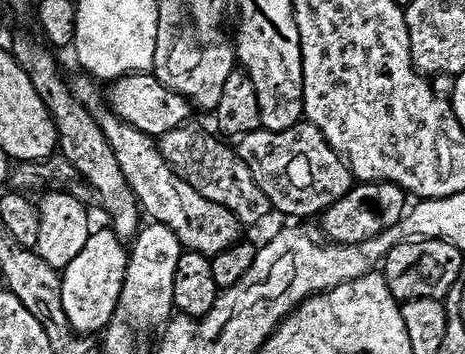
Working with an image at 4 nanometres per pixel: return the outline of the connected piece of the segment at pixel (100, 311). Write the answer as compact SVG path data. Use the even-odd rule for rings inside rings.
M104 226L89 231L86 246L78 250L75 258L60 272L60 289L62 290L62 310L76 332L83 334L100 334L108 327L112 309L122 294L124 271L128 265L128 248L125 241L116 237L111 227Z

